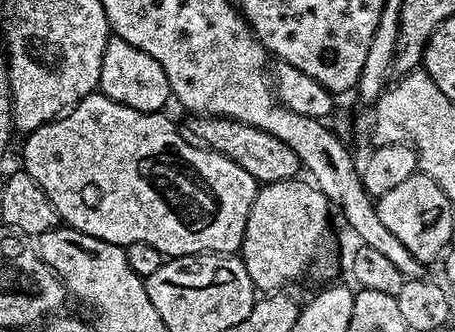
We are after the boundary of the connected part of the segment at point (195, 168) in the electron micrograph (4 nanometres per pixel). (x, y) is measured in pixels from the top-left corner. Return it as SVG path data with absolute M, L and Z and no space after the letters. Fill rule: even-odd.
M95 93L86 95L78 100L61 117L40 125L40 129L29 132L25 136L26 144L22 147L21 166L32 177L32 181L36 181L36 185L40 185L40 189L44 189L48 201L52 201L52 205L56 209L59 220L67 227L76 228L80 233L88 233L92 237L100 237L104 241L124 248L129 243L144 241L144 245L152 245L152 249L160 249L160 253L164 257L205 255L207 253L228 255L237 252L242 246L242 238L248 225L248 213L252 209L254 198L258 196L260 185L252 177L252 173L248 173L245 169L240 169L240 165L236 165L236 161L211 151L208 147L195 145L185 134L183 135L178 132L177 125L162 111L128 109L128 105L120 105L108 98L107 95Z

